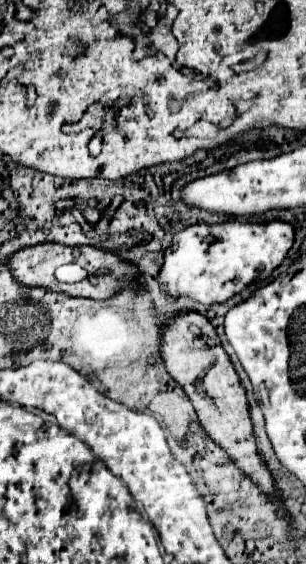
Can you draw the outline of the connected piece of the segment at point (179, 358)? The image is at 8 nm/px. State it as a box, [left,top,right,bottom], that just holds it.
[160,310,280,506]

